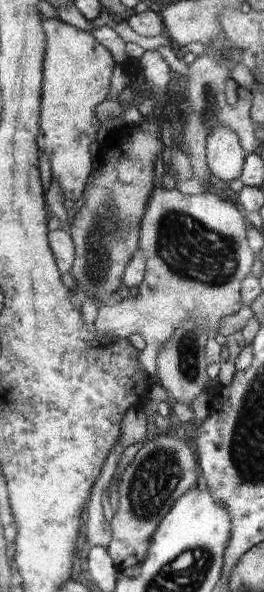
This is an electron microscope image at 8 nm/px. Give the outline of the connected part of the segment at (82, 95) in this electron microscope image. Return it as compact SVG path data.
M42 16L41 24L45 33L45 52L37 145L50 153L52 178L65 193L65 199L76 202L82 198L87 179L91 175L90 144L100 140L103 133L101 123L95 114L95 107L107 99L110 79L118 63L112 52L98 43L86 30L76 29L58 18L47 19Z

